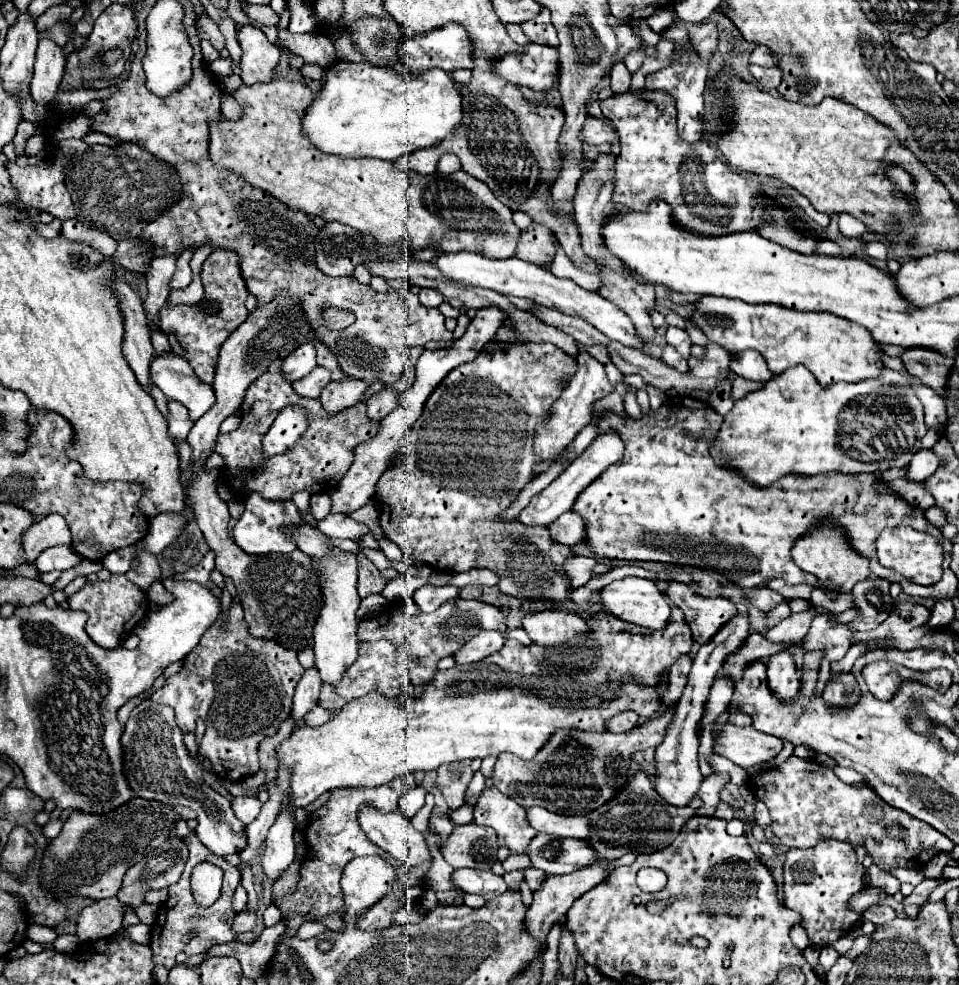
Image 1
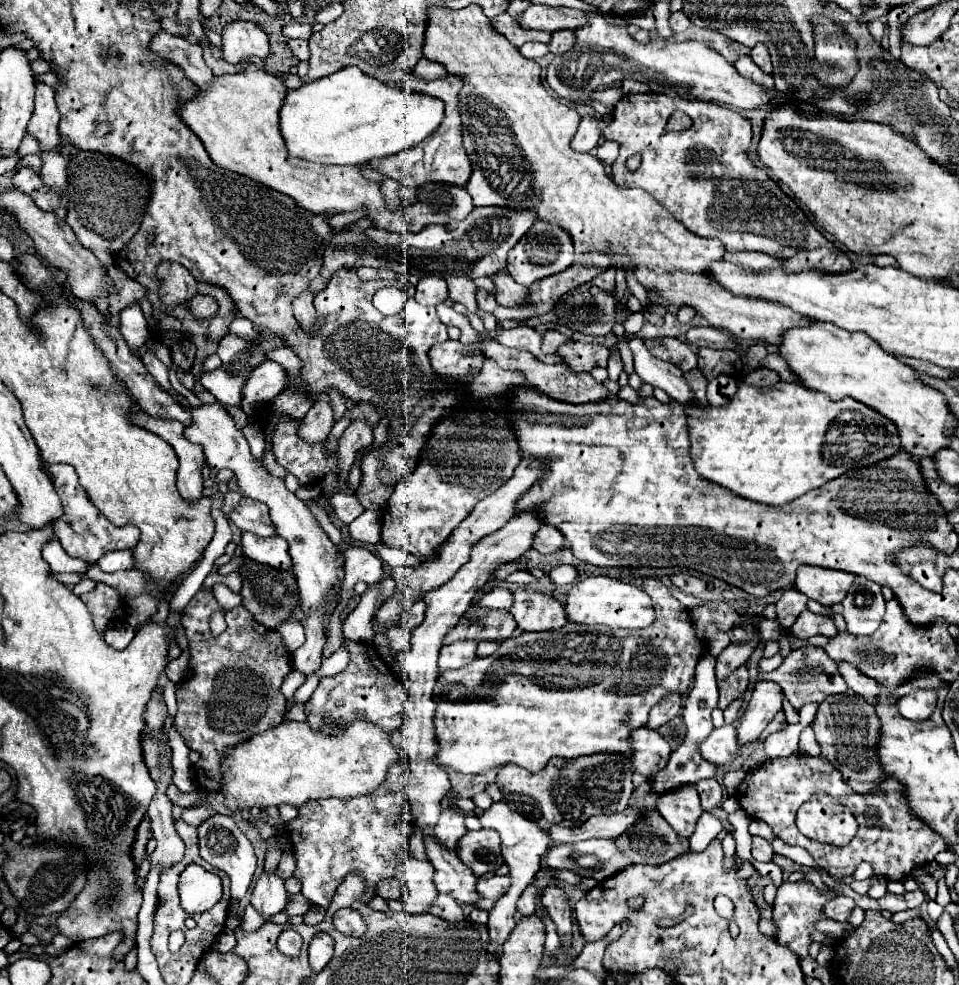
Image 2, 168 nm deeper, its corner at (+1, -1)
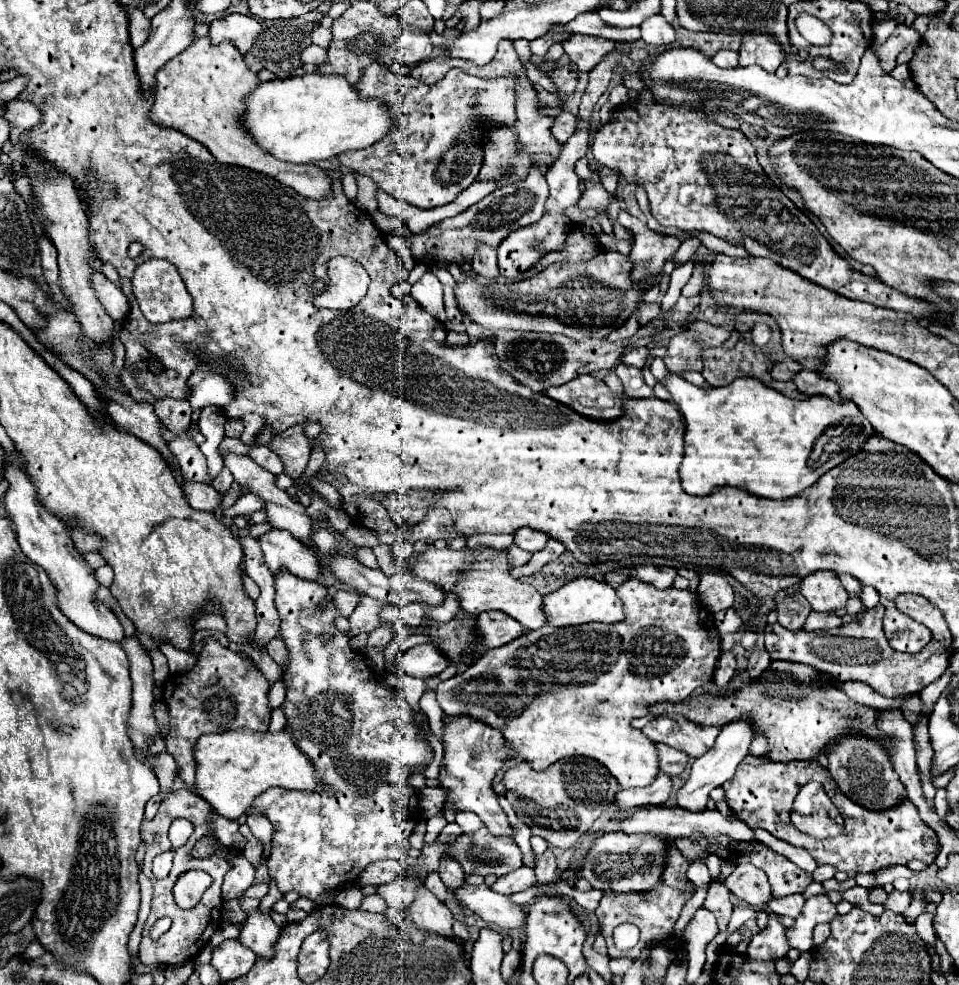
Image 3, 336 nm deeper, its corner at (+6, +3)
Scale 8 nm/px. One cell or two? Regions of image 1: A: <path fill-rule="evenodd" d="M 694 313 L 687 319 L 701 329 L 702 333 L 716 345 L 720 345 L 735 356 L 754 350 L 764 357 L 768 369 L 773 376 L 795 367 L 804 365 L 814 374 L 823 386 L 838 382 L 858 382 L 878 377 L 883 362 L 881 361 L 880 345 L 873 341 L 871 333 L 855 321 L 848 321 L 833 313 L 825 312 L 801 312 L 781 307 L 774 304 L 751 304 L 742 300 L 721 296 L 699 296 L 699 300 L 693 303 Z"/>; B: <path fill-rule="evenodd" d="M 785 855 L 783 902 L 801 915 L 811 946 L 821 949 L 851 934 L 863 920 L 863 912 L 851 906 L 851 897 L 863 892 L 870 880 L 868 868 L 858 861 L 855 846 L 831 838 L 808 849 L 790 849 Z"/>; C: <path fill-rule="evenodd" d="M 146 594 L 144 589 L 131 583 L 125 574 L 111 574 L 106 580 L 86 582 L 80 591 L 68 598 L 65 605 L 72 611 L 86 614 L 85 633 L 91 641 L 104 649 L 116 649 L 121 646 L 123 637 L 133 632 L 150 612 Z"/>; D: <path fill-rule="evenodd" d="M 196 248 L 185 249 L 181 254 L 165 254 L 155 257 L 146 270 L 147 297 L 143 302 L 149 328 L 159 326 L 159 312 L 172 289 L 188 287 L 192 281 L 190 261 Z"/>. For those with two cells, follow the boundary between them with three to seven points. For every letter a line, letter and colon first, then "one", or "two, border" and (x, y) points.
A: one
B: one
C: one
D: two, border (179, 254), (175, 270), (168, 284), (171, 289)

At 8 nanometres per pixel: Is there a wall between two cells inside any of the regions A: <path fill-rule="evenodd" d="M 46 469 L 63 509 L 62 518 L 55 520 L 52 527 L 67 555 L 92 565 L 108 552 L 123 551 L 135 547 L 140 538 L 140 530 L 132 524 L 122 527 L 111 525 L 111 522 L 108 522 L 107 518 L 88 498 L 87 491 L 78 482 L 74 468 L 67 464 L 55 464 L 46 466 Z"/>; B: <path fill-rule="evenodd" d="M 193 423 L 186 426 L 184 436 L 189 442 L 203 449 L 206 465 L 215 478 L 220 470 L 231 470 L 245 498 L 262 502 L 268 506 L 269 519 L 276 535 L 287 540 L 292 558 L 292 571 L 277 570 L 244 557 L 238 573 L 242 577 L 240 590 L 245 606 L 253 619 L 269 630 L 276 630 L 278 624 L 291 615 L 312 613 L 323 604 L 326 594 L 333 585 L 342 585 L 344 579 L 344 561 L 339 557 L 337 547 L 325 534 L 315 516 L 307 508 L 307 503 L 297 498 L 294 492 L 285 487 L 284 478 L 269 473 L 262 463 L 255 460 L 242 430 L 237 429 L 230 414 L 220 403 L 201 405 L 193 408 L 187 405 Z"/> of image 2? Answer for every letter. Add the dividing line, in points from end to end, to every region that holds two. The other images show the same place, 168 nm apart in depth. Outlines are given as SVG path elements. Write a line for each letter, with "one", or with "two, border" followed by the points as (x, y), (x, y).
A: one
B: two, border (292, 570), (298, 589), (300, 611)

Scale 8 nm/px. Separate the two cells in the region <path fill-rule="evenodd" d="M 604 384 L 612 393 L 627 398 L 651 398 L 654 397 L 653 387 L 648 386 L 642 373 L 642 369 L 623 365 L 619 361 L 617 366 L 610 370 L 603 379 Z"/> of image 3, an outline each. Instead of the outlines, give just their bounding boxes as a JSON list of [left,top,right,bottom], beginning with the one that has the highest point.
[[612,361,654,398],[603,370,624,396]]

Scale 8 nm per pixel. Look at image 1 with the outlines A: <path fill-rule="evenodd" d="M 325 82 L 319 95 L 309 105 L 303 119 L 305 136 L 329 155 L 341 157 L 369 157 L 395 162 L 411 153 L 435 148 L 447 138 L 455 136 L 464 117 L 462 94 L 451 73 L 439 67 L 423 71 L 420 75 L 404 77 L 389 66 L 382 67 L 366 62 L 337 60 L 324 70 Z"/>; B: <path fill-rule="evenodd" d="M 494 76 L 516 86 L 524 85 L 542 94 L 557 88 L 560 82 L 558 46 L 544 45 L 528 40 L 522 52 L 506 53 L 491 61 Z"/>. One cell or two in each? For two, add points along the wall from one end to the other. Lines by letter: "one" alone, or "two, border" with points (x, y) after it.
A: one
B: one

